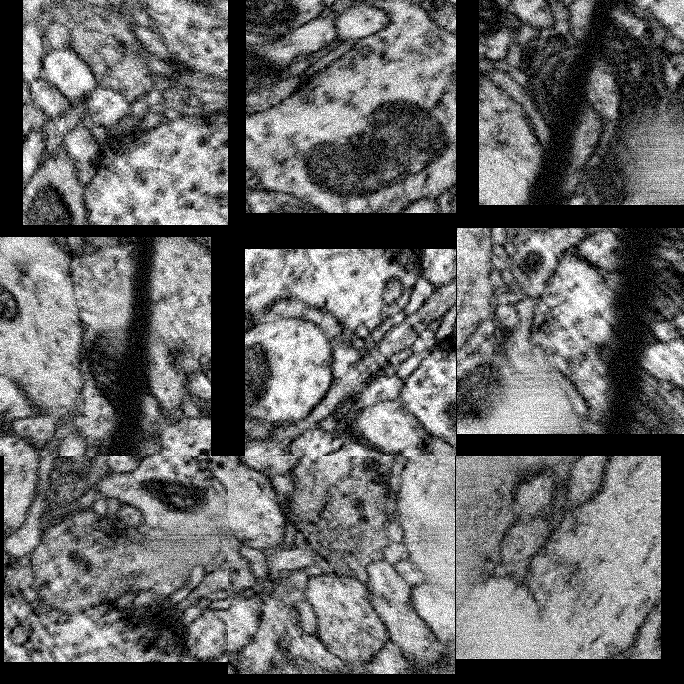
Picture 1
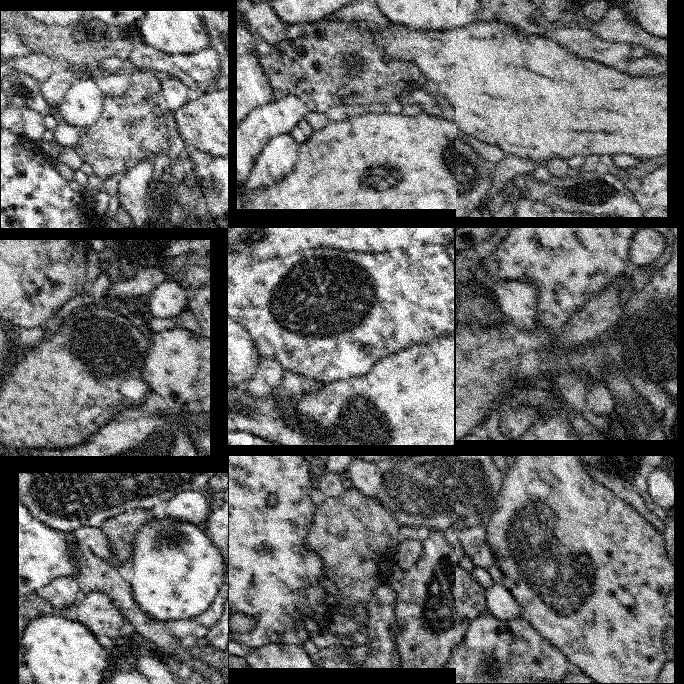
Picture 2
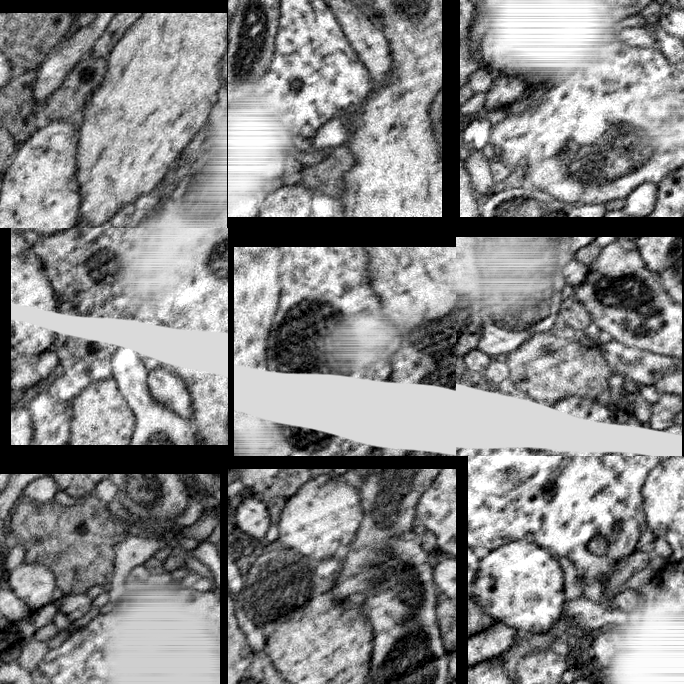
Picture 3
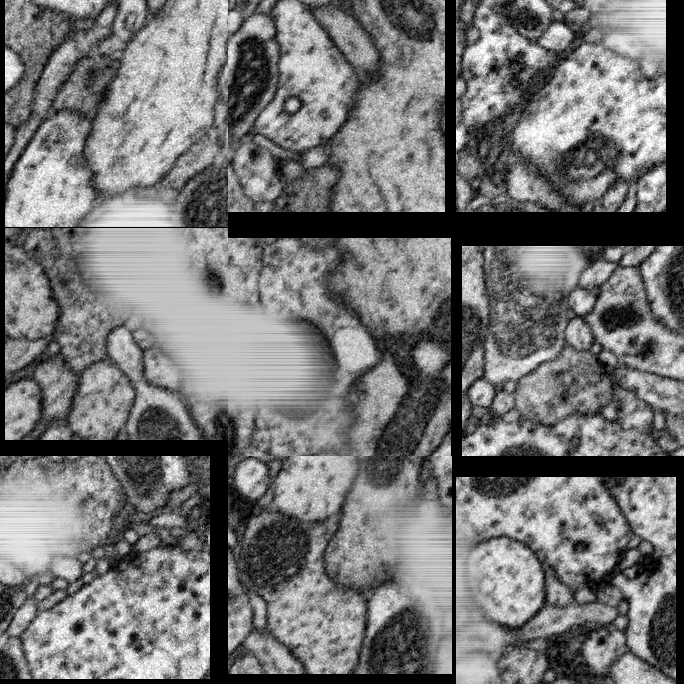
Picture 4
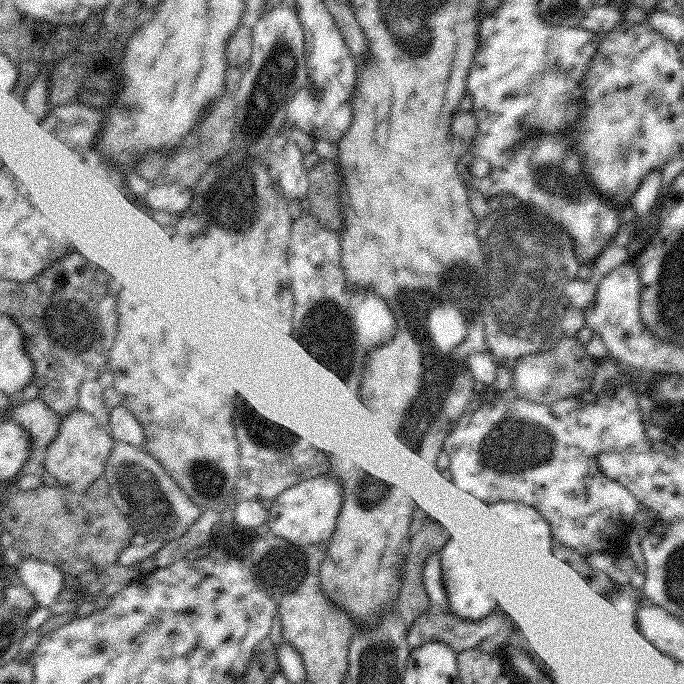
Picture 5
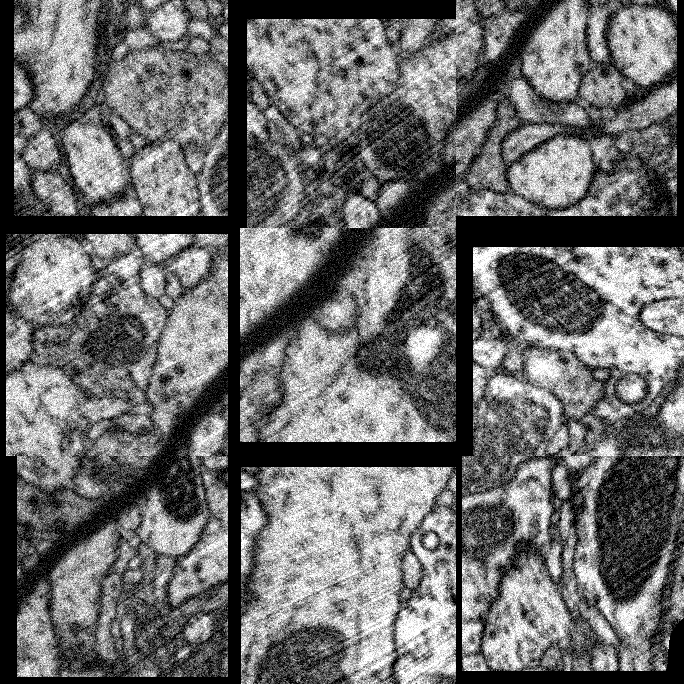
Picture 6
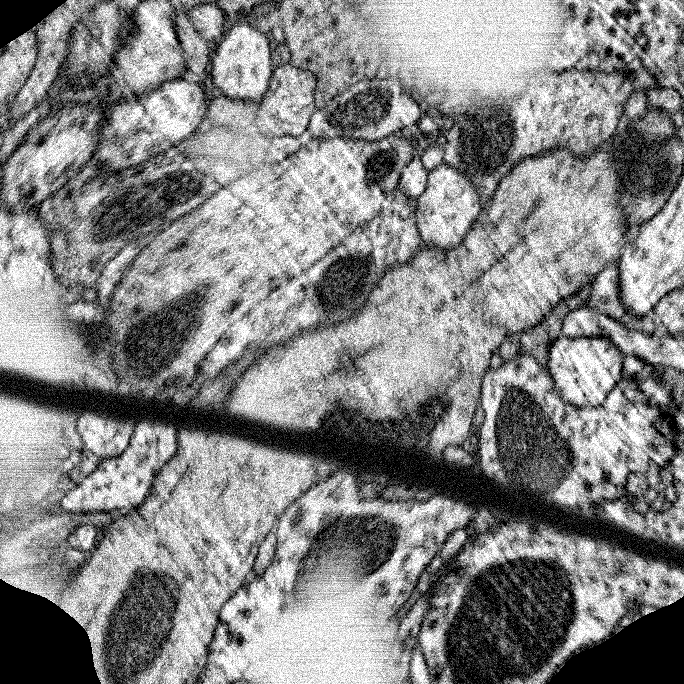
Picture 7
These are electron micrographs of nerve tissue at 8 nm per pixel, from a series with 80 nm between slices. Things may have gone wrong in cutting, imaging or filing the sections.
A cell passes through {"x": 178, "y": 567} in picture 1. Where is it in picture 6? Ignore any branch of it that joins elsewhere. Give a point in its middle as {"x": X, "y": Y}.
{"x": 559, "y": 370}

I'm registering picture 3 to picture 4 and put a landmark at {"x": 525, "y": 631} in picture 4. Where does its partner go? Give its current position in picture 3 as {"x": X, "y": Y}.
{"x": 540, "y": 632}

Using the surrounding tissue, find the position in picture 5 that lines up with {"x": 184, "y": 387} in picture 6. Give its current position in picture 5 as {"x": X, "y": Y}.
{"x": 205, "y": 256}

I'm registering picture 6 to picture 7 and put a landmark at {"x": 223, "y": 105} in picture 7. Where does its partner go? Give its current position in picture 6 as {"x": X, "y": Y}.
{"x": 102, "y": 242}

